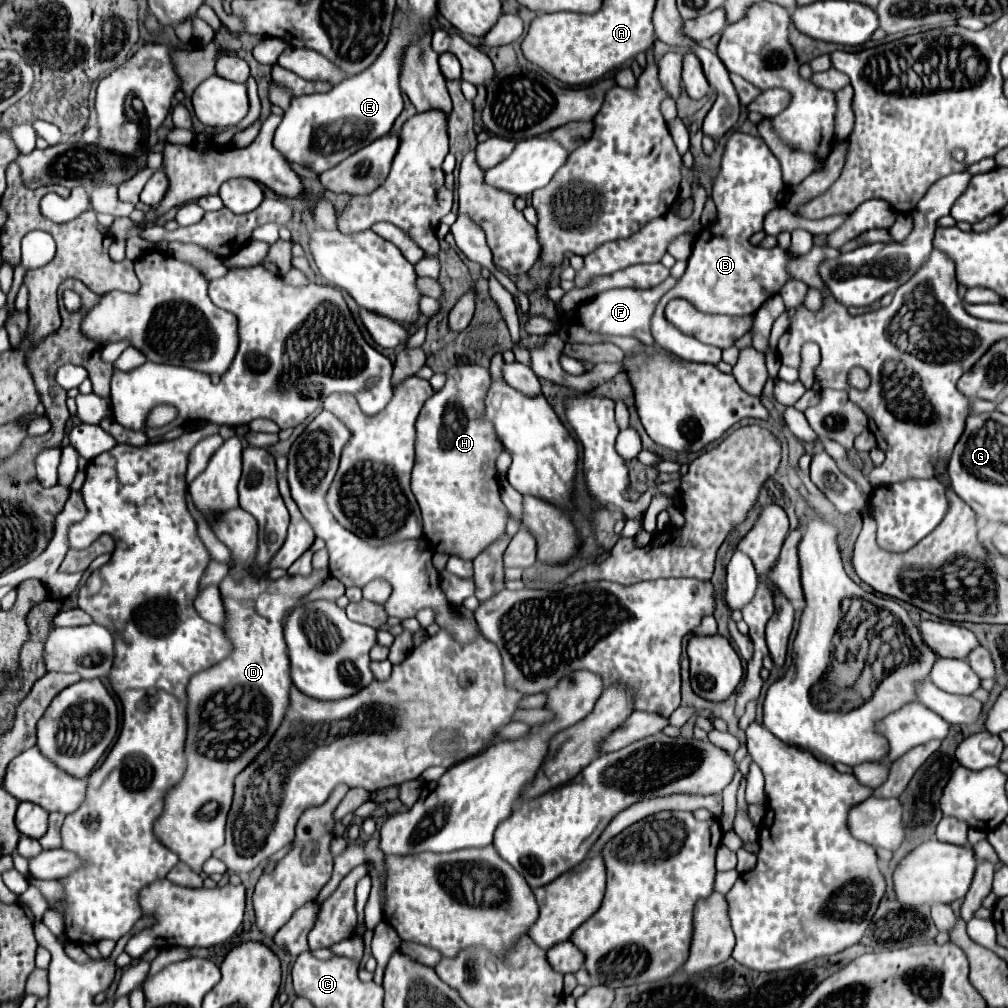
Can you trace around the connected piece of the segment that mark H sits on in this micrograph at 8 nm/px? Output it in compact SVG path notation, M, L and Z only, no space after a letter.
M476 364L452 366L446 370L446 384L432 398L424 402L424 408L416 420L416 462L412 470L412 492L422 510L424 534L430 546L438 552L462 556L474 560L496 536L506 530L506 506L500 500L500 488L494 462L504 450L490 424L484 424L484 396L488 392L490 372Z

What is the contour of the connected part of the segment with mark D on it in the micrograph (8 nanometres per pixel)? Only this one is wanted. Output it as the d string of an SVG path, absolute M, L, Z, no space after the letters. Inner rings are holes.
M242 508L218 512L216 516L206 516L200 510L198 514L204 516L214 536L232 550L236 562L234 570L224 578L224 584L220 584L228 614L224 630L232 640L234 650L232 656L214 668L190 678L186 738L188 768L184 780L180 780L180 784L166 796L164 816L156 822L156 834L166 848L176 852L182 862L200 874L204 862L224 844L236 776L268 748L268 742L284 722L290 706L292 680L282 618L302 596L324 582L326 572L314 572L308 578L284 576L280 580L246 576L256 554L256 520ZM216 740L220 740L220 750L216 750Z

